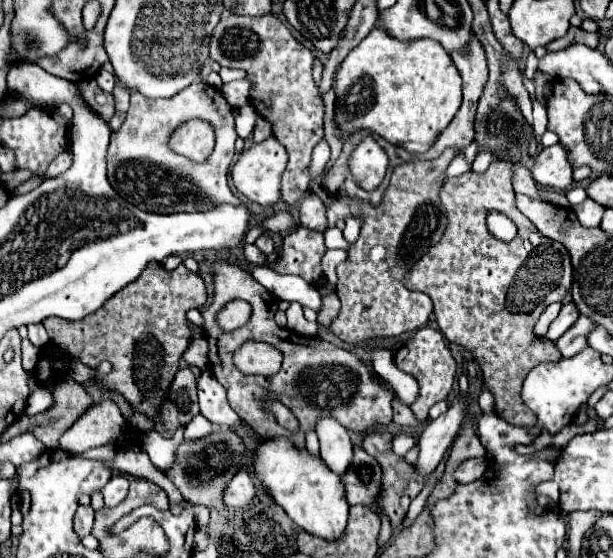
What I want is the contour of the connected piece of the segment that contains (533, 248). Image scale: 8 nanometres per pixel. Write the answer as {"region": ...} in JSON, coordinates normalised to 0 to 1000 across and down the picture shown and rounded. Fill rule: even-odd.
{"region":[[[804,287],[798,301],[785,312],[765,305],[746,319],[729,319],[719,337],[719,362],[729,376],[732,405],[719,434],[703,441],[700,452],[690,455],[670,477],[670,484],[664,484],[661,513],[667,520],[693,523],[706,538],[710,570],[726,606],[732,613],[755,620],[778,642],[788,692],[808,713],[811,746],[817,746],[824,756],[840,763],[869,763],[873,742],[850,717],[850,688],[860,667],[876,652],[905,649],[915,642],[902,613],[879,609],[869,599],[869,581],[899,541],[918,541],[925,520],[931,516],[935,480],[928,455],[918,437],[883,423],[873,412],[873,405],[843,376],[830,290]],[[801,376],[824,384],[843,405],[843,423],[834,434],[821,434],[794,412],[794,384]]]}

